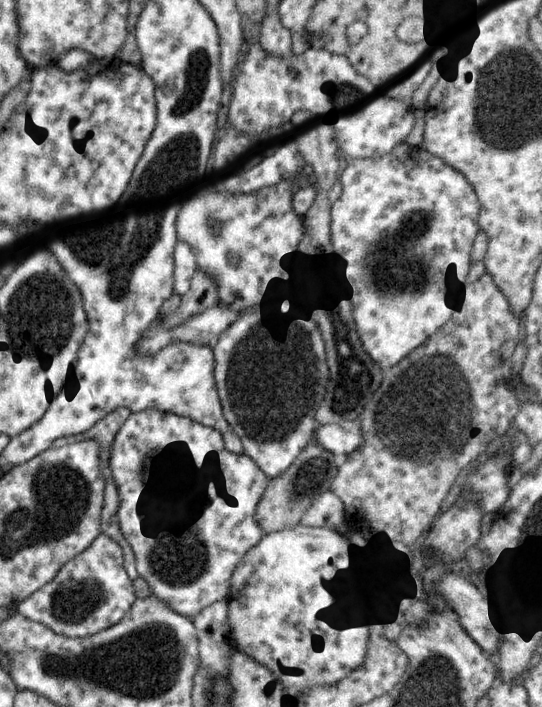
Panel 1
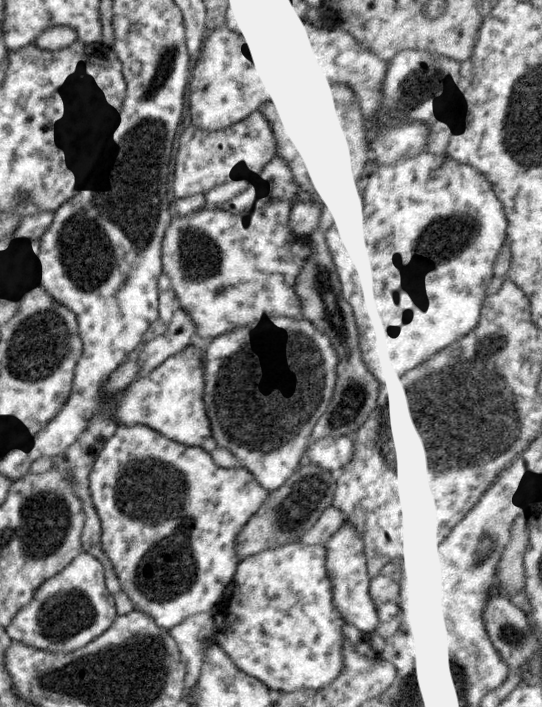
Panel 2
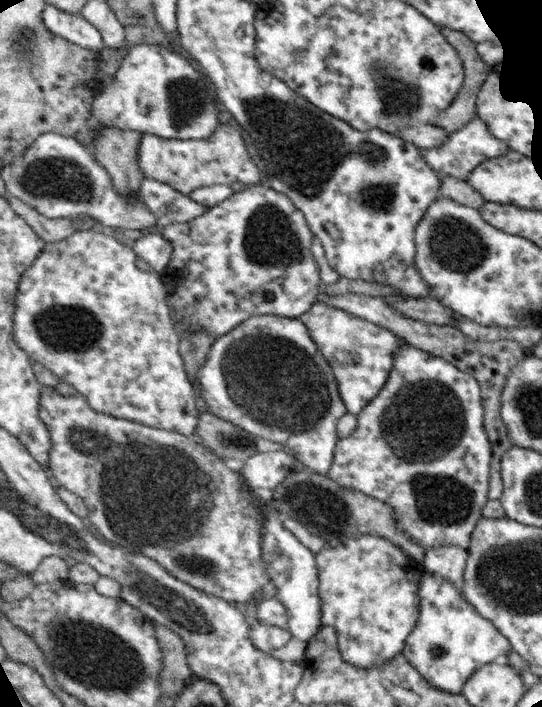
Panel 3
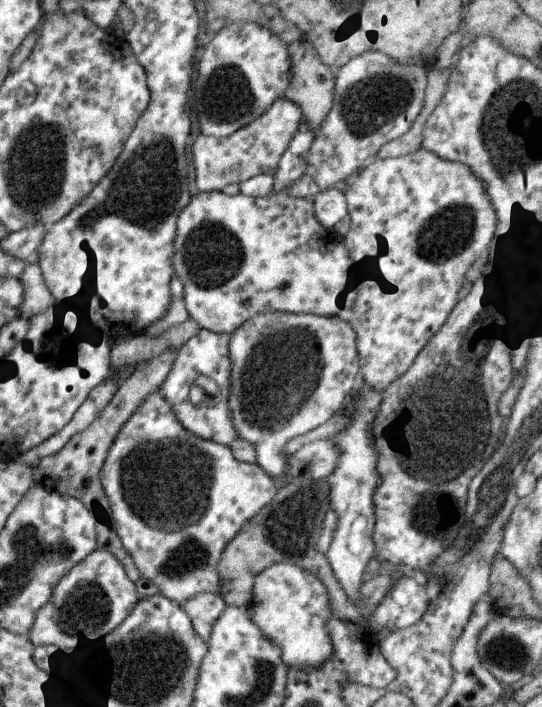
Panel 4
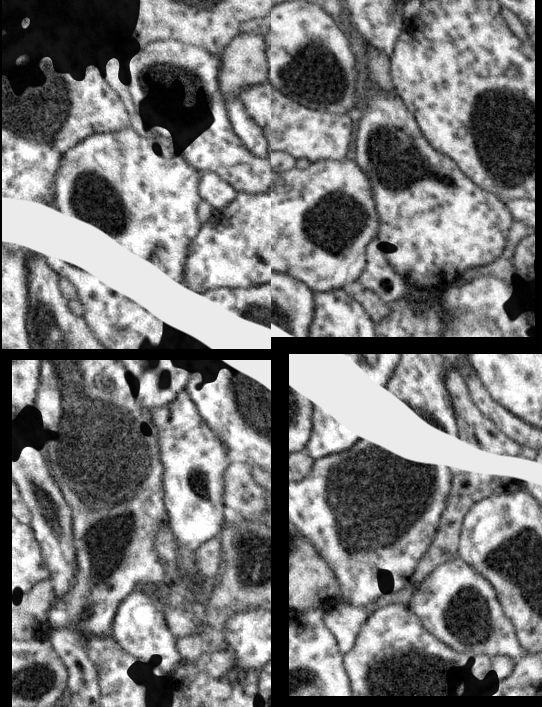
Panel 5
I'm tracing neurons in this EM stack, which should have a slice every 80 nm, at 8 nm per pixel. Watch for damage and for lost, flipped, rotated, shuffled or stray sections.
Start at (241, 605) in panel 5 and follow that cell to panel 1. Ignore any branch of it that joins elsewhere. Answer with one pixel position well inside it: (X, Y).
(283, 504)

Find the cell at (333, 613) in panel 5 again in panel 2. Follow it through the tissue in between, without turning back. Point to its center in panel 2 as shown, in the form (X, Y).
(195, 633)

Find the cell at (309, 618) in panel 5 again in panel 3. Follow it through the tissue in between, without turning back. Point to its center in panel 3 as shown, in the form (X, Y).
(452, 640)

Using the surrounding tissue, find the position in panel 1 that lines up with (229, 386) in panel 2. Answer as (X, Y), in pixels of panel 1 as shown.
(235, 367)

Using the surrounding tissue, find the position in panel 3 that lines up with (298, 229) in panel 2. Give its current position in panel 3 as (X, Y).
(173, 259)

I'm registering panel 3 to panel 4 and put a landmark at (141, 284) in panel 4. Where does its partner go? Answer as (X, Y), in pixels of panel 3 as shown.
(353, 232)

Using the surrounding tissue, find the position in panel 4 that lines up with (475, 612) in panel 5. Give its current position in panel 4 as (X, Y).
(75, 604)

